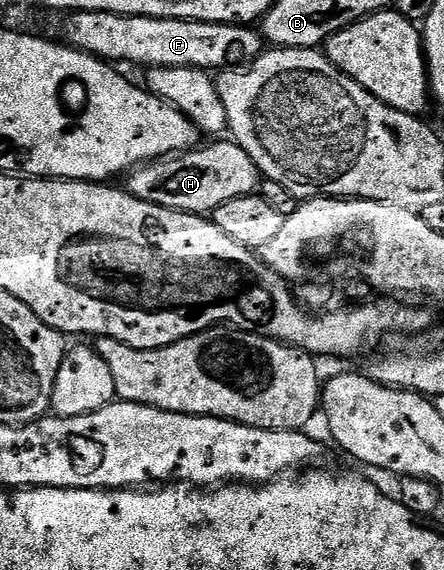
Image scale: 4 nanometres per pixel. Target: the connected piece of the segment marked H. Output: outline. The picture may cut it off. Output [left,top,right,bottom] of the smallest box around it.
[127,140,257,216]

